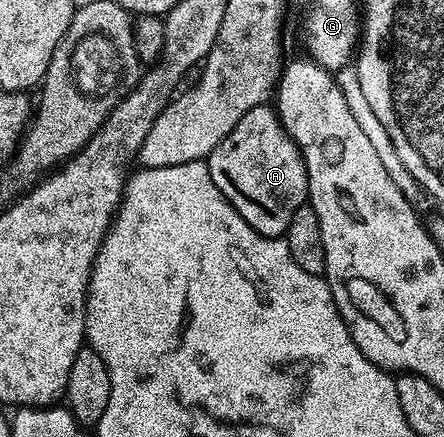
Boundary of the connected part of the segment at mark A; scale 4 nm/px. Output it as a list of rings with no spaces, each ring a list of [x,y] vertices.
[[[265,103],[247,111],[238,125],[216,147],[206,158],[206,164],[210,171],[210,179],[222,191],[222,195],[232,204],[234,211],[267,237],[283,238],[290,227],[290,219],[294,219],[294,211],[302,207],[308,201],[308,172],[306,163],[300,154],[300,148],[288,137],[288,133],[282,127],[280,118],[271,104]]]

